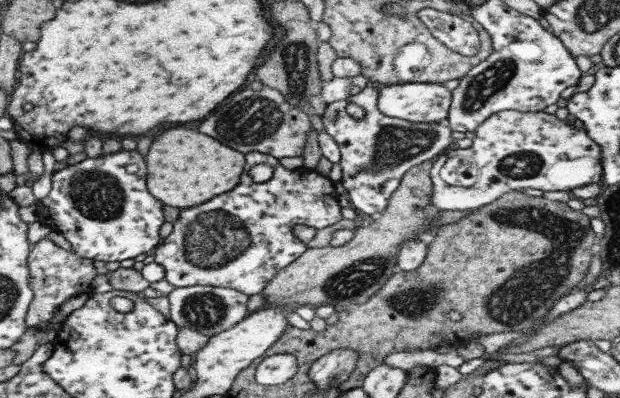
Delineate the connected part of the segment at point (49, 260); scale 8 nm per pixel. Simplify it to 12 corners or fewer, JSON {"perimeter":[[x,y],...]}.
{"perimeter":[[44,238],[26,260],[26,329],[47,330],[101,271]]}

